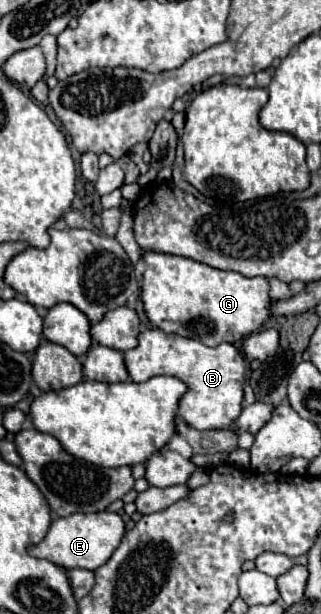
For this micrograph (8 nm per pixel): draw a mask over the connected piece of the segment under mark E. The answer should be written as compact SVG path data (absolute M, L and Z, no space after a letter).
M94 512L94 514L72 514L66 518L54 518L42 544L30 548L34 558L44 558L64 568L88 568L96 570L110 560L110 554L120 546L126 534L124 520L112 512Z

